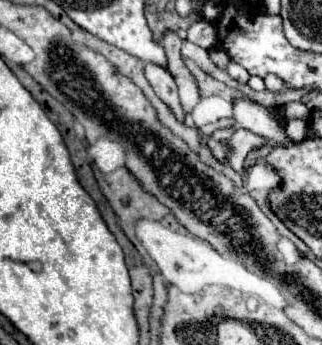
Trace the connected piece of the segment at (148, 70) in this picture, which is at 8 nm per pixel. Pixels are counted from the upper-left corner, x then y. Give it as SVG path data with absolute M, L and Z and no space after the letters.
M147 62L145 64L145 78L149 80L149 84L153 86L155 94L173 110L173 114L177 114L177 118L183 120L185 112L179 104L179 96L177 96L177 84L173 82L173 76L159 64Z

